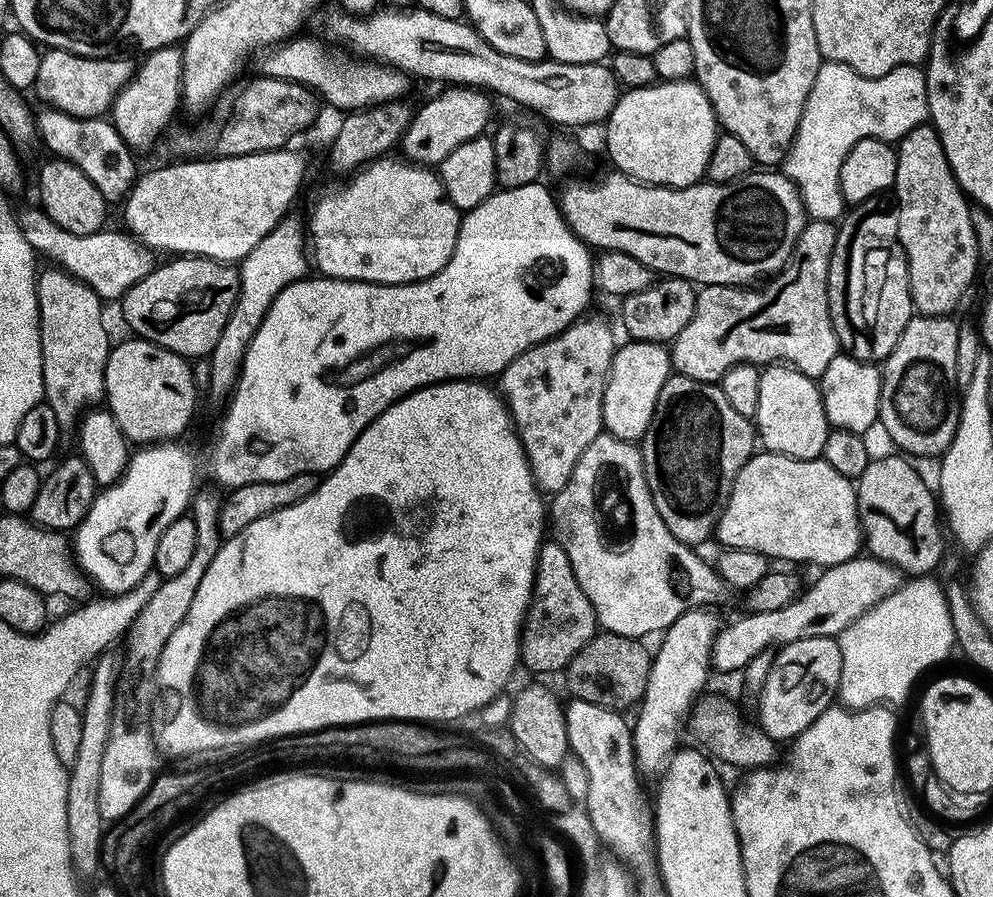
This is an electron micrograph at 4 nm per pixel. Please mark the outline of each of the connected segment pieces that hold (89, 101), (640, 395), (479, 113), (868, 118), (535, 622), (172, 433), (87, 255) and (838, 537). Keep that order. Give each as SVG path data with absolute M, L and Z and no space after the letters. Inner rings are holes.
M57 48L47 49L41 55L34 95L47 107L57 108L71 116L100 118L111 109L114 98L126 87L132 77L134 64L119 60L119 55L79 56Z
M632 340L628 344L621 343L616 349L612 365L608 371L608 381L604 387L602 398L603 431L609 432L623 440L639 441L646 429L650 426L654 406L658 402L658 394L673 371L670 352L664 344L652 344L649 340Z
M448 86L443 90L445 92L438 93L429 104L415 111L410 126L399 140L403 159L413 164L439 166L462 142L470 142L489 131L493 97L487 91L467 86Z
M821 63L818 78L814 78L814 86L806 98L806 106L802 110L802 122L796 131L792 149L784 158L782 171L796 183L804 203L804 211L811 219L839 221L846 212L844 195L840 189L840 171L842 162L846 162L846 154L850 154L852 147L866 138L899 142L907 132L927 120L928 95L923 67L903 64L890 70L890 74L885 76L866 78L848 64Z
M545 539L536 555L532 603L528 605L528 612L524 615L524 627L520 629L520 664L532 672L563 673L568 663L587 646L597 632L594 606L590 606L590 598L586 598L586 590L578 586L578 578L574 578L574 566L570 566L570 558L566 558L566 550L562 550L556 539Z
M131 338L113 347L108 353L104 395L107 411L118 422L122 434L133 445L151 446L161 442L172 442L188 428L192 420L192 411L196 408L196 384L192 381L192 368L187 359L149 340Z
M39 206L17 207L15 216L23 237L36 254L46 256L55 267L64 269L86 286L90 286L90 290L94 290L101 301L119 301L134 285L142 282L142 278L146 278L146 274L150 274L154 267L153 249L140 243L127 231L101 230L94 234L70 234L70 230L62 230L62 226L51 220Z
M767 450L757 451L744 465L742 470L738 470L738 478L734 478L732 489L728 499L723 501L720 509L720 519L716 521L714 529L715 539L721 540L724 548L741 548L742 550L754 550L760 552L767 558L776 560L793 560L796 564L820 564L827 566L830 564L842 564L847 560L852 560L862 552L862 533L860 530L860 515L856 509L856 485L851 479L844 477L834 470L823 458L815 460L799 460L790 458L786 454L769 452Z

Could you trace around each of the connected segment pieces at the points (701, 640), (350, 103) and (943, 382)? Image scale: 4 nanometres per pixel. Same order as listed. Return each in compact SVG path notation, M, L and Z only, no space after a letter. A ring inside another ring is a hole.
M699 606L692 611L682 614L671 626L665 628L662 633L664 641L660 649L655 649L652 665L650 666L649 684L646 686L642 703L639 705L640 717L636 724L631 725L632 745L636 748L636 767L641 773L663 773L667 768L673 752L677 751L680 740L680 716L687 717L696 704L698 697L704 691L704 683L708 680L708 672L712 668L712 644L722 629L722 621L707 607Z
M303 36L289 39L279 46L265 47L255 57L255 60L257 59L255 71L262 76L298 82L305 88L315 90L321 97L324 95L334 107L344 108L343 110L371 108L373 104L385 104L388 100L399 100L409 95L407 93L408 83L410 83L408 73L379 62L353 58L343 51L335 52L330 45Z
M913 315L882 364L878 424L901 448L897 449L912 458L943 456L956 433L960 401L955 384L955 358L960 324L952 319L951 315Z

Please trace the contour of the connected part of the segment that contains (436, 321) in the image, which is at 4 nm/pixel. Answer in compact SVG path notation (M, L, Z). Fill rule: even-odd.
M537 182L526 186L518 186L517 188L500 188L493 192L491 196L487 196L477 208L471 208L470 211L463 213L460 221L458 242L454 246L454 254L450 258L450 262L446 262L446 266L441 272L425 280L419 280L413 284L371 284L371 282L362 282L361 280L329 280L327 278L315 278L316 280L312 280L313 278L305 278L294 282L290 286L286 286L286 290L282 290L282 294L278 294L278 298L274 298L274 306L270 306L262 326L258 326L258 334L254 334L254 342L250 342L250 350L246 350L244 369L240 372L236 389L233 390L230 399L227 401L226 407L228 409L225 410L224 417L220 420L220 429L216 432L216 441L212 444L212 453L208 456L208 464L212 467L213 478L218 483L225 484L225 489L231 490L238 486L246 486L250 482L278 482L286 478L294 478L294 474L306 474L307 472L327 474L343 462L344 456L350 450L352 443L360 437L362 430L366 430L366 426L370 426L370 422L374 422L374 418L378 418L378 414L386 411L395 400L400 400L403 396L417 392L420 388L426 388L429 384L442 384L445 380L488 378L484 376L499 377L504 368L510 366L510 362L514 362L514 358L518 358L518 354L522 354L527 348L533 348L536 344L541 344L543 340L549 340L551 336L557 336L559 332L566 331L575 320L581 319L589 311L588 303L592 300L592 292L594 293L594 256L588 245L582 243L569 230L568 223L565 222L564 215L560 212L557 197L555 195L551 196L542 185L543 183Z

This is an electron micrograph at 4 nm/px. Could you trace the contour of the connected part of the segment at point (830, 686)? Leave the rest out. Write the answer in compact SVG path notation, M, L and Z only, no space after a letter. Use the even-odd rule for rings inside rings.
M831 636L802 638L798 642L783 645L773 660L773 668L762 688L758 711L759 727L775 742L791 742L796 739L806 726L810 726L827 708L833 707L840 690L842 678L842 650L839 639Z

